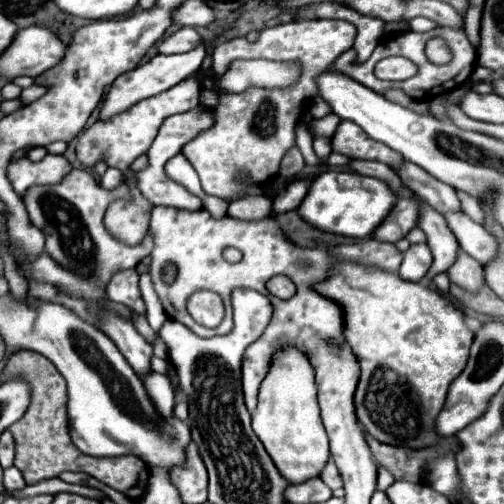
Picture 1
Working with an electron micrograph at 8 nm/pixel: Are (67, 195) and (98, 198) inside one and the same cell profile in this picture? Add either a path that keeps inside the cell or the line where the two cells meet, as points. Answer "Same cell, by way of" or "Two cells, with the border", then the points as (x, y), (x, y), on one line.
Same cell, by way of (96, 192)

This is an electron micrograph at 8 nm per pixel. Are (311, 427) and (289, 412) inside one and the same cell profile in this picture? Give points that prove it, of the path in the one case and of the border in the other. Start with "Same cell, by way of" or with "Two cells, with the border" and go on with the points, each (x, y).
Same cell, by way of (291, 425)

